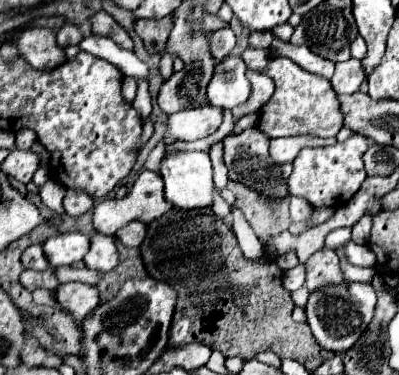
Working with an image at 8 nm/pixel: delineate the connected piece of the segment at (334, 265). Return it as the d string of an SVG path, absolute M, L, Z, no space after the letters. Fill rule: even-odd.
M317 251L305 263L307 269L307 289L315 291L327 283L341 283L345 277L339 269L339 257L335 251Z

